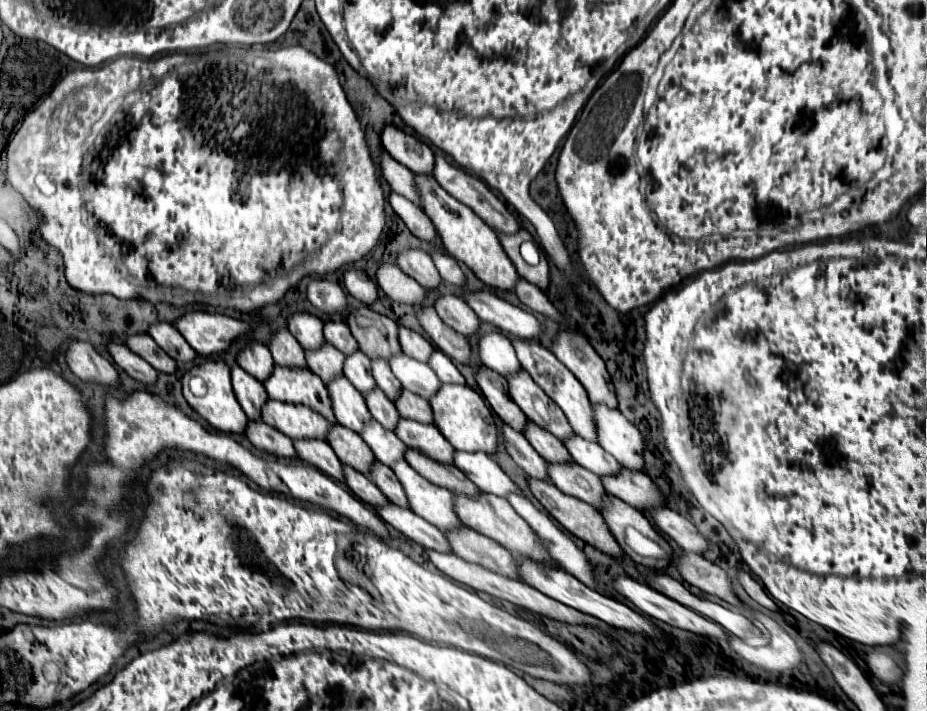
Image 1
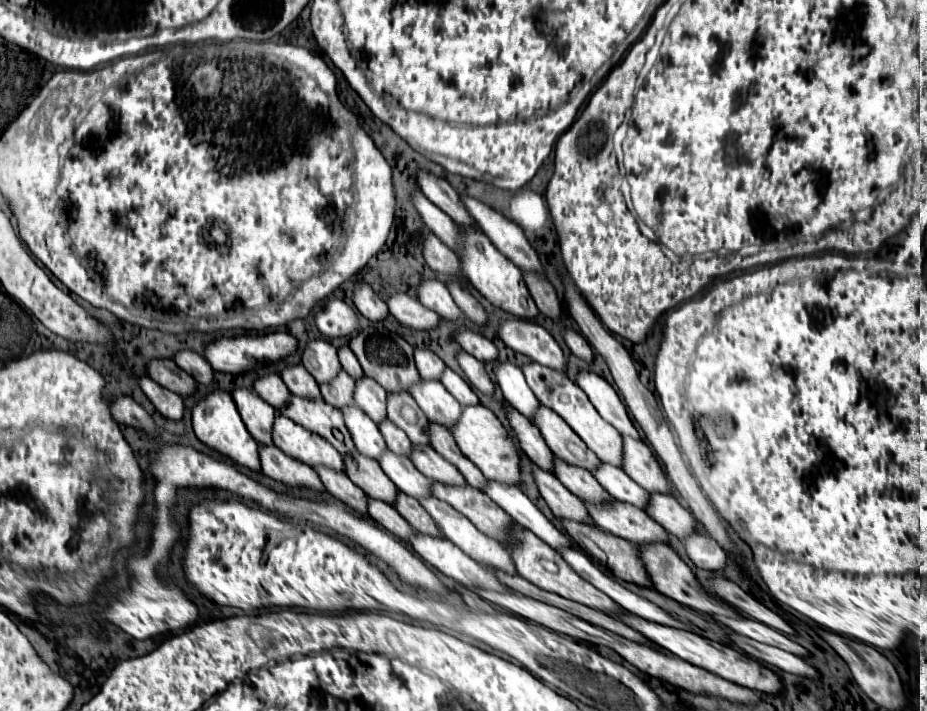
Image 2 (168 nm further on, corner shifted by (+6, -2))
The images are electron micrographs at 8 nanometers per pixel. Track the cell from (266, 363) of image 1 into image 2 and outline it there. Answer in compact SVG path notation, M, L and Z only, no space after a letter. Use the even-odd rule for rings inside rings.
M268 373L268 375L262 375L254 381L254 391L264 399L268 401L274 409L286 405L288 397L290 397L290 391L288 387L284 385L284 381L276 375L276 373Z

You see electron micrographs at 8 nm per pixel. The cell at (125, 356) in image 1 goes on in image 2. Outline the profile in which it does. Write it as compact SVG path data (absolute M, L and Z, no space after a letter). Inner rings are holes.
M148 375L138 377L138 385L140 389L146 393L146 397L154 403L154 407L168 419L180 421L182 413L184 413L184 405L182 405L182 397L176 395L174 391L158 385L156 381L152 381Z

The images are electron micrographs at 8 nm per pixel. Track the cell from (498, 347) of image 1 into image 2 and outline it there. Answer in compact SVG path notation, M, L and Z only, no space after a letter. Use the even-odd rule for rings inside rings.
M496 361L494 375L496 375L498 387L502 389L504 399L510 401L522 415L532 419L534 411L538 409L538 399L530 391L526 379L522 377L522 371L510 361Z

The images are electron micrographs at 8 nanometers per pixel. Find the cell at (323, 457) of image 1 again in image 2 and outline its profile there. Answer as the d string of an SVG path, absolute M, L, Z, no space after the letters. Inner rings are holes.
M316 465L314 467L318 477L322 479L324 487L342 503L350 505L354 511L366 515L366 495L360 487L356 487L346 473L338 473L336 469L326 469L326 465Z

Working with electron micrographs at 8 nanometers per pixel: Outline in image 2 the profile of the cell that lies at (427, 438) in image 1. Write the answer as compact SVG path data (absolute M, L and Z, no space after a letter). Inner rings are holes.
M412 445L410 459L414 461L416 469L422 471L432 481L446 483L446 485L466 483L464 475L450 461L446 461L438 451L434 451L432 445Z

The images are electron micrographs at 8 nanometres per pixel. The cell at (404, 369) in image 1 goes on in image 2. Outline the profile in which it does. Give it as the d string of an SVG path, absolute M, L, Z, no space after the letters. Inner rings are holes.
M420 379L410 387L410 395L430 421L442 423L444 427L450 427L462 413L462 405L440 385L440 381Z

